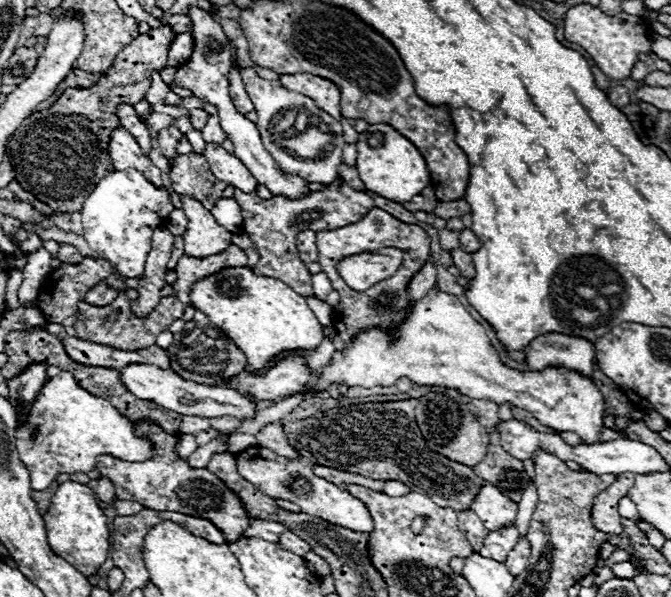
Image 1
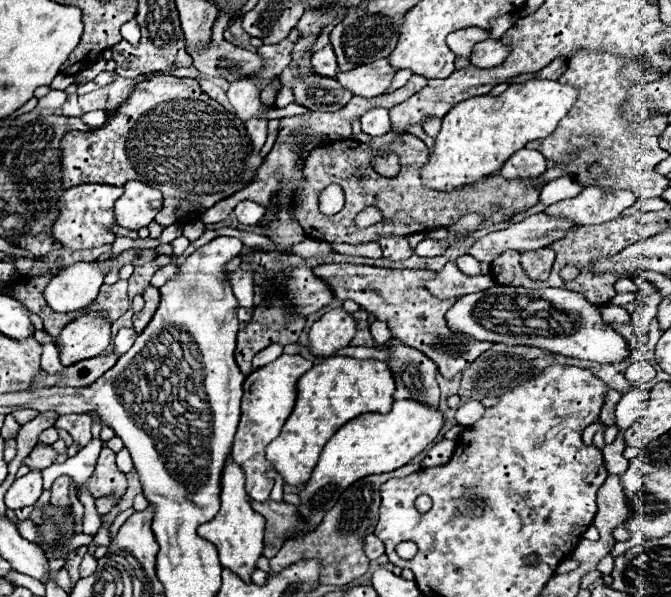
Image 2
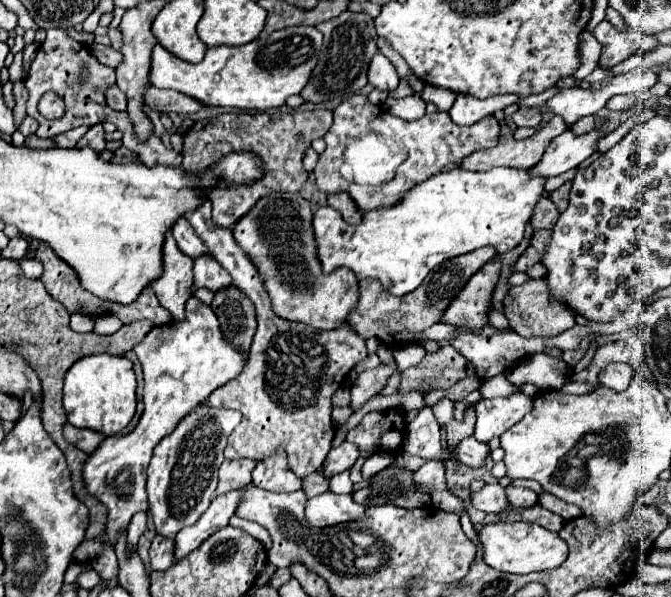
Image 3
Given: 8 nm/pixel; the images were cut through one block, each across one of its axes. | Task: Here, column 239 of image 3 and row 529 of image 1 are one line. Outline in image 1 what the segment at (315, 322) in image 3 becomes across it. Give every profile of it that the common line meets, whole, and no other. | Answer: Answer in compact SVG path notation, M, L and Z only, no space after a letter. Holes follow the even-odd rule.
M130 420L134 434L138 438L148 438L152 444L152 456L142 462L126 462L118 460L110 454L98 456L98 472L102 478L108 478L114 484L116 498L140 502L144 508L160 508L172 512L186 512L190 516L202 516L222 528L226 542L234 542L240 538L244 528L250 524L250 516L242 508L242 502L222 480L218 480L206 468L190 468L188 460L178 458L176 440L178 434L168 434L164 428L152 420Z

